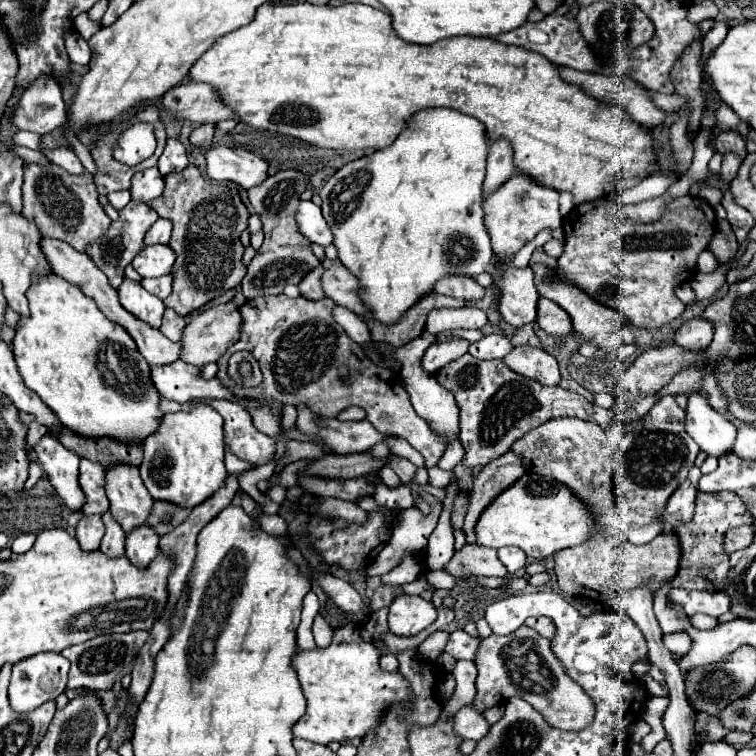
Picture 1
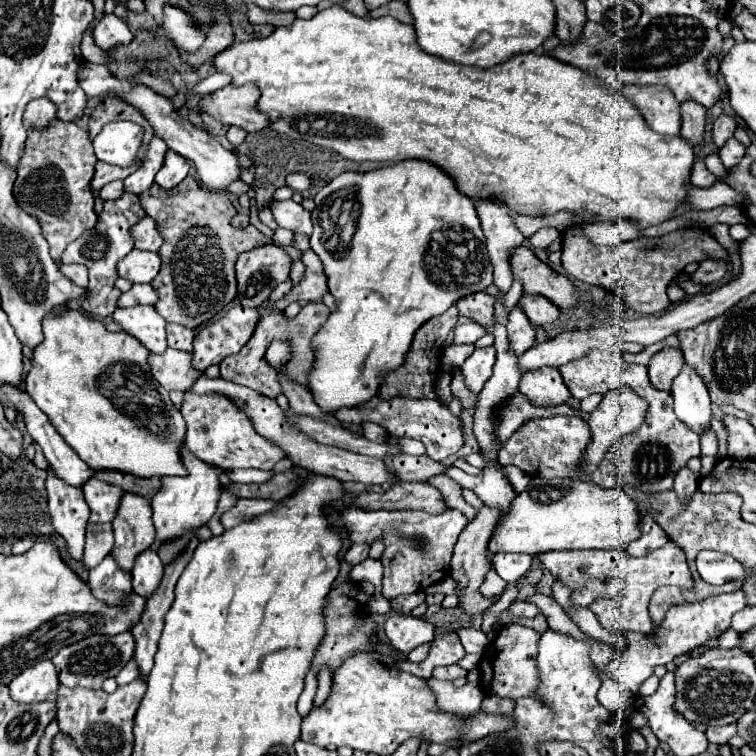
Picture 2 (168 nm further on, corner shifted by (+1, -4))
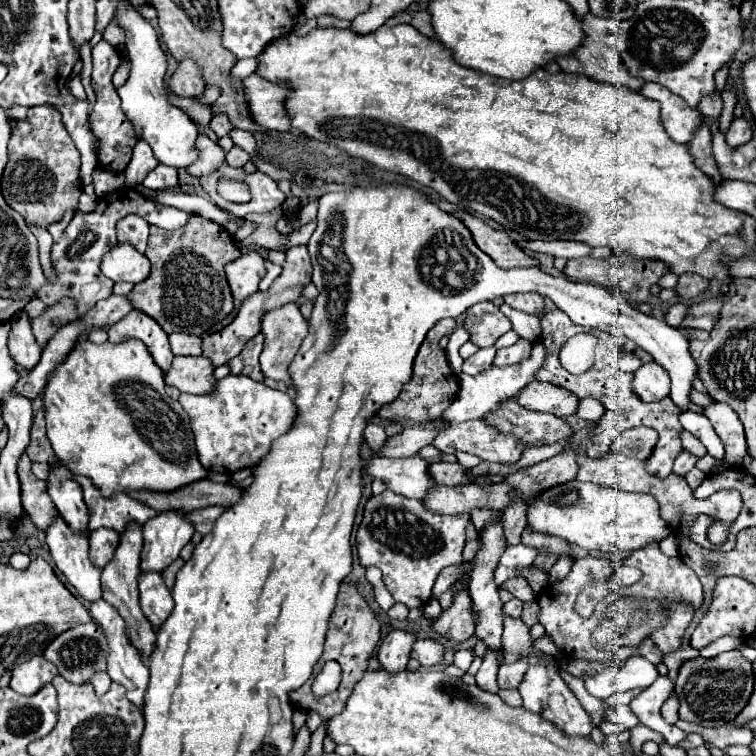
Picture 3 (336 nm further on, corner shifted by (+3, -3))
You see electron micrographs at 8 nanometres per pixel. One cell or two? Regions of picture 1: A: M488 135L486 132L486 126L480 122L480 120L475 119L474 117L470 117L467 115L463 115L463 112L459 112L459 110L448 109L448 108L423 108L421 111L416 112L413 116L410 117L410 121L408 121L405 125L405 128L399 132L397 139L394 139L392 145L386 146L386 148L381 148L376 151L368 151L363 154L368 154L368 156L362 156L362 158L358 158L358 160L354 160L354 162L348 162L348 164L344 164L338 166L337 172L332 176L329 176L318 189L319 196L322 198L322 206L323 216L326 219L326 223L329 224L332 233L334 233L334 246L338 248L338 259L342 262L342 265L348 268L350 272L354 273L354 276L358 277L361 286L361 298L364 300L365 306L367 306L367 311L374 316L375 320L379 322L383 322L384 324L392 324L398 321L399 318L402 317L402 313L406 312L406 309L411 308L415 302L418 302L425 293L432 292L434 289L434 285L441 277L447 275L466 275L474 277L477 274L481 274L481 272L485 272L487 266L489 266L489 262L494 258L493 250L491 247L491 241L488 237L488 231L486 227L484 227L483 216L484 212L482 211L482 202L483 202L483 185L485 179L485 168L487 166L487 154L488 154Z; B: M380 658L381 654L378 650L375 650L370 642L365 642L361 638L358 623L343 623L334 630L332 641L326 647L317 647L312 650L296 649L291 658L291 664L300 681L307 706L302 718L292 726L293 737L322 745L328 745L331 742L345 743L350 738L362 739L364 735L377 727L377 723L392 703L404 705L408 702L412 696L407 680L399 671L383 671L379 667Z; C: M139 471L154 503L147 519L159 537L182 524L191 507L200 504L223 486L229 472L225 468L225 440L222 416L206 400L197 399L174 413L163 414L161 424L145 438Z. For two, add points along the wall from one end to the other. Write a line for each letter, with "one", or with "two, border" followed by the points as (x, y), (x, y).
A: one
B: one
C: two, border (154, 501), (156, 499), (163, 499), (190, 507)

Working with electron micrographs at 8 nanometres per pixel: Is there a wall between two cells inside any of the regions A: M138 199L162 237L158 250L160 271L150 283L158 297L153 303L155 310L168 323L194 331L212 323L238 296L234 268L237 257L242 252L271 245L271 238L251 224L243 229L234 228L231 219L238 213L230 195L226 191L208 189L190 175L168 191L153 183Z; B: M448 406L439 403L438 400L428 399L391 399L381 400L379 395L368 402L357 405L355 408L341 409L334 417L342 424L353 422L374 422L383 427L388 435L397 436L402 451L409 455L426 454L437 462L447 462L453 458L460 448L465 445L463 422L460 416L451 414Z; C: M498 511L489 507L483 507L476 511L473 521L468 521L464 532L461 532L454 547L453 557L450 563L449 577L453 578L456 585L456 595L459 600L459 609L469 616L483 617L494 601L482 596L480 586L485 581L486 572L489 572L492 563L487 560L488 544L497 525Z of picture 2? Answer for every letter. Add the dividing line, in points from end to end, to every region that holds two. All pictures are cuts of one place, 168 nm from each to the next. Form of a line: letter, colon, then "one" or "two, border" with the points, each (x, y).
A: one
B: two, border (399, 439), (401, 437), (417, 439), (424, 446), (426, 453)
C: one

